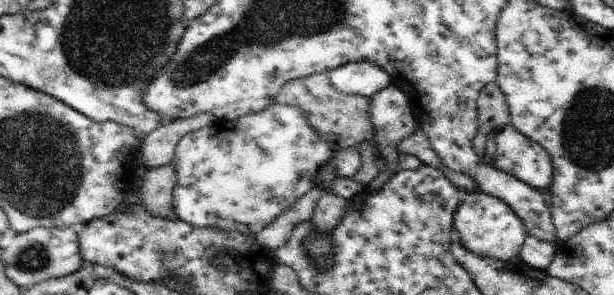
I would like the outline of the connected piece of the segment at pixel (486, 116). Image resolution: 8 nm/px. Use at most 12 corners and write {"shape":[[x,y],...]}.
{"shape":[[495,82],[479,92],[472,144],[485,155],[488,134],[508,125],[506,97]]}

